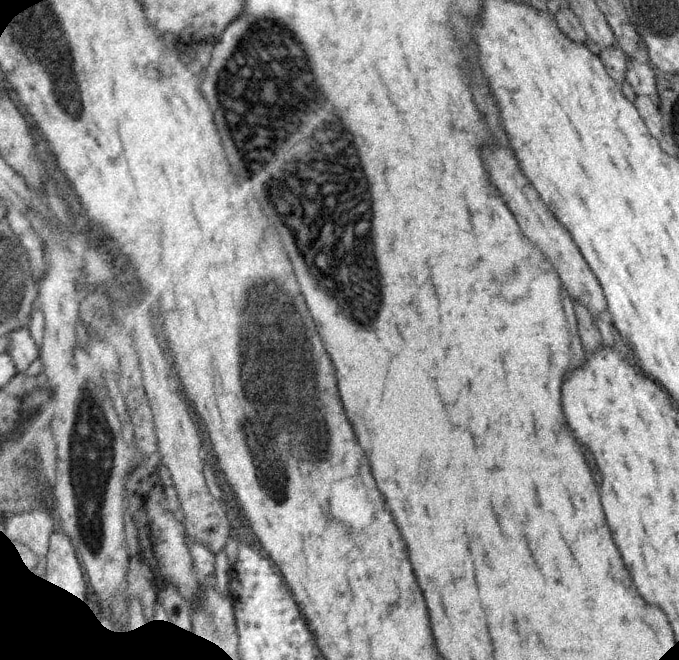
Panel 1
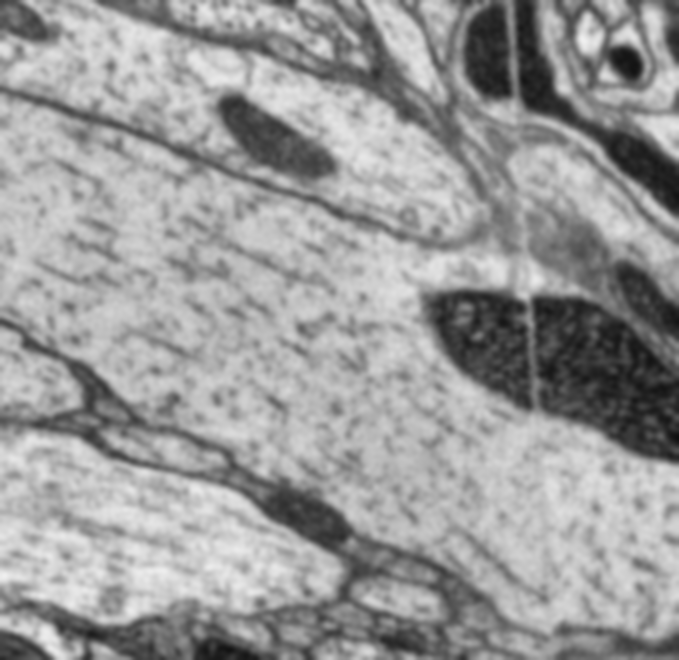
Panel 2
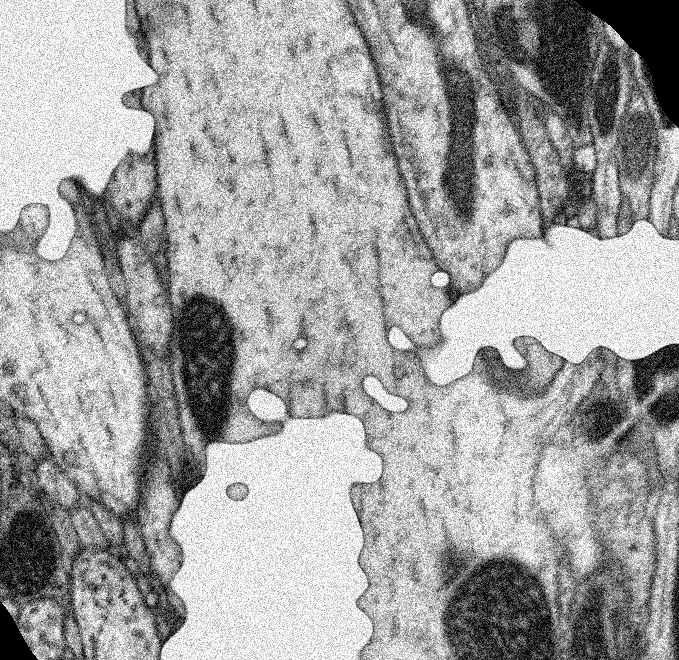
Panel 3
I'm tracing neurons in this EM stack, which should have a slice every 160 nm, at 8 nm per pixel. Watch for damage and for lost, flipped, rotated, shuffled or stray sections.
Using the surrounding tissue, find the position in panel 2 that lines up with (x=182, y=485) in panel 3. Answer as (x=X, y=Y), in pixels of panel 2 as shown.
(x=286, y=525)

